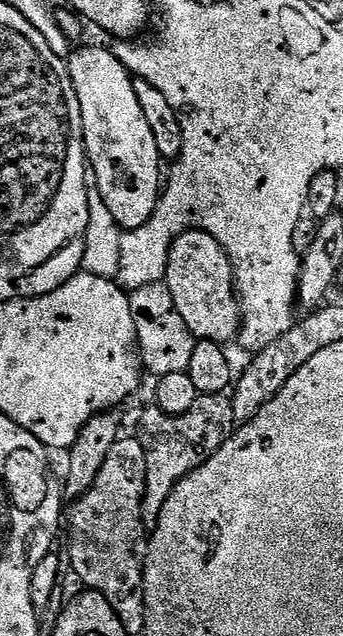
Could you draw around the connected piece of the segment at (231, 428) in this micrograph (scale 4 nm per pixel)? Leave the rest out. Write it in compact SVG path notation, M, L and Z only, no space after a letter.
M200 394L195 407L184 415L162 414L159 419L149 411L139 415L137 438L145 449L147 479L159 490L160 500L168 499L171 490L184 479L190 471L195 471L211 456L226 439L231 438L237 430L235 404L226 394Z

